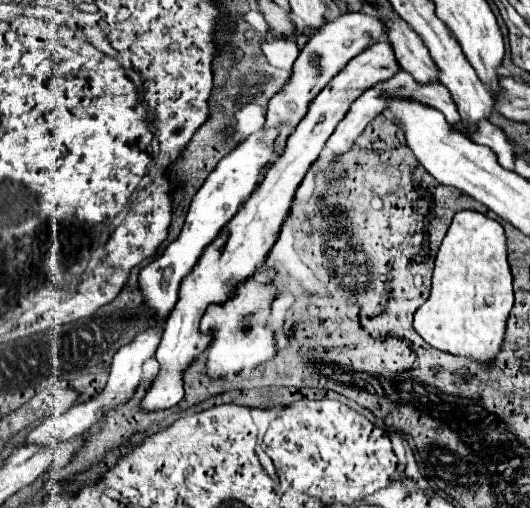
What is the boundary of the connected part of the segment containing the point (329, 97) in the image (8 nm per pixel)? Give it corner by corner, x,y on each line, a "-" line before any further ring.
381,40
379,44
373,44
371,48
363,50
359,56
349,60
347,66
311,102
309,112
299,122
297,130
289,136
283,156
269,168
259,188
247,198
247,202
239,208
239,212
223,226
219,236
203,250
191,274
183,280
179,290
179,302
175,304
171,316
167,318
165,334
155,354
155,358
161,364
161,370
155,376
153,384
147,388
141,400
141,410
145,412
167,410
173,408
183,398
183,374
197,360
197,356
205,352
211,340
207,334
199,332
199,320
205,314
207,306
225,302
231,294
231,288
249,278
255,272
255,268
265,260
265,256
269,254
269,250
277,240
281,222
291,206
297,186
305,178
311,164
317,160
319,152
323,150
327,138
333,134
339,120
367,88
373,88
375,84
395,76
397,72
399,72
399,62
395,58
395,52
389,42

